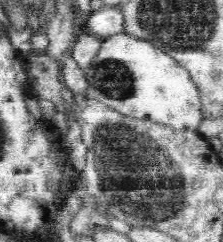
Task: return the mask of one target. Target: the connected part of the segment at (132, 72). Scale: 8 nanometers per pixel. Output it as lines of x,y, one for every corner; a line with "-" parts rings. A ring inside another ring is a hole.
124,31
115,33
102,42
98,55
86,68
86,78
88,89
85,94
88,97
95,98
118,113
137,120
150,120
168,126
173,131
197,132
201,121
207,118
203,109
201,89
198,88
189,71
183,65
179,65
171,55
167,55
163,48
155,47
149,41
133,37

